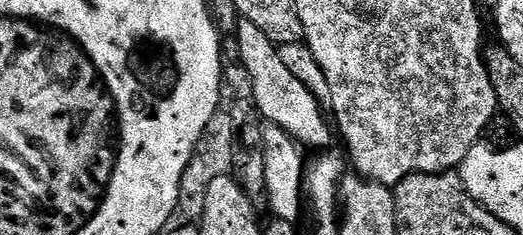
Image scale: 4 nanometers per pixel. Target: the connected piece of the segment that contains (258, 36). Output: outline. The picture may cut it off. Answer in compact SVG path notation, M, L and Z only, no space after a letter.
M241 21L238 25L238 49L242 68L244 67L249 81L252 82L250 98L261 116L271 126L281 127L301 148L331 148L334 127L325 108L316 100L314 93L310 93L310 89L306 89L306 85L302 85L302 81L298 81L298 77L294 77L290 69L286 69L280 52L276 44L270 41L270 37L266 37L266 33L258 29L258 25Z

